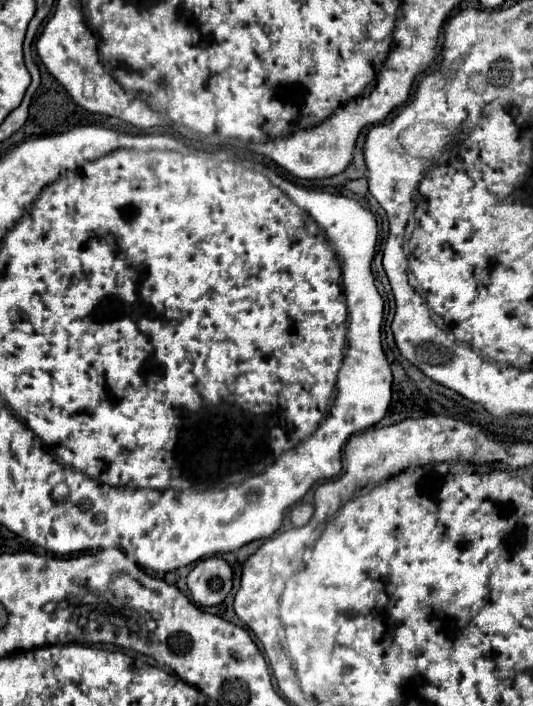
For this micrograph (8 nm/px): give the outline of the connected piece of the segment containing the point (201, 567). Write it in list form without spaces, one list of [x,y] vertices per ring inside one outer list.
[[[220,556],[204,558],[192,568],[186,584],[198,606],[216,606],[232,590],[232,568]]]

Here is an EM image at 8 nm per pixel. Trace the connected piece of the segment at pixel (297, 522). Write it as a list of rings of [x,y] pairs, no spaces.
[[[298,504],[290,510],[290,520],[294,526],[306,526],[312,520],[314,506],[312,504]]]

